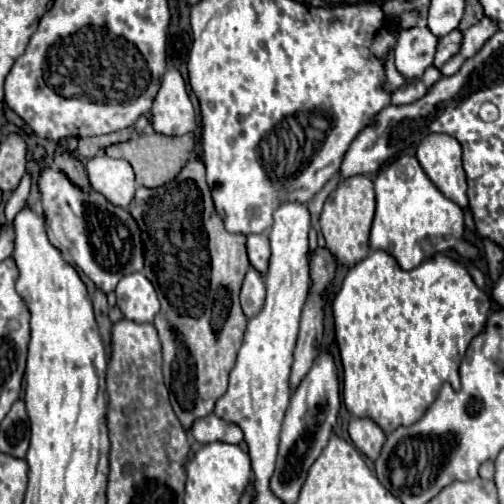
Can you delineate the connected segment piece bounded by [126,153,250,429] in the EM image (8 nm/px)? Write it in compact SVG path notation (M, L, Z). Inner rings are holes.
M194 153L188 163L182 167L182 171L176 175L176 179L172 179L170 183L166 183L164 187L156 187L156 189L148 189L148 187L138 187L136 189L136 195L132 199L132 203L126 207L126 211L132 215L132 219L136 219L138 227L140 227L140 237L142 237L142 243L144 243L144 269L142 273L150 279L150 283L156 287L156 293L158 293L158 299L160 299L160 311L154 319L154 327L158 331L158 337L160 337L160 343L162 343L162 357L164 357L164 379L166 379L166 385L170 389L170 403L174 407L174 413L178 415L180 423L184 425L184 429L190 429L190 425L194 423L194 419L198 417L206 417L214 411L214 403L216 399L220 399L228 387L228 373L232 371L234 363L236 363L236 353L242 345L242 337L244 337L244 331L246 331L246 315L240 307L240 301L238 301L238 295L240 295L240 285L244 281L244 275L250 267L250 261L246 257L246 237L244 235L236 235L236 233L228 233L220 215L216 215L216 207L212 203L212 195L210 195L210 187L206 183L206 169L204 169L204 163L200 159L198 153Z

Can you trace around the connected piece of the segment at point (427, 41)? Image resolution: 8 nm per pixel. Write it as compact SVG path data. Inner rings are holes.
M416 25L410 29L402 29L398 33L398 43L394 49L396 69L406 77L420 77L434 59L438 37L428 31L428 25Z

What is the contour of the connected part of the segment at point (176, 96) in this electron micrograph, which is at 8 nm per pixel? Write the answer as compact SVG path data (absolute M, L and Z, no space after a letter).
M168 69L152 105L154 131L162 135L186 135L196 131L196 113L178 69Z

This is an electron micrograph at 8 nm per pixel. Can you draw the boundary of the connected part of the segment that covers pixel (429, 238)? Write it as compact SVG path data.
M402 155L380 169L376 181L376 215L370 229L370 249L390 253L398 267L410 271L436 253L446 253L458 245L464 235L462 209L444 197L422 171L412 155Z

